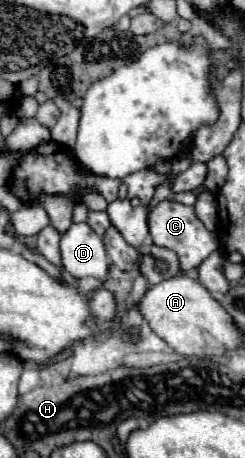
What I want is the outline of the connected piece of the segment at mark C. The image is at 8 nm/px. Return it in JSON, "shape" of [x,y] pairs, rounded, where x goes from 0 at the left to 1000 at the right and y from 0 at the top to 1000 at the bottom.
{"shape":[[[661,437],[612,459],[604,498],[612,498],[620,528],[637,537],[694,541],[694,546],[710,546],[727,555],[743,590],[808,585],[890,541],[882,515],[857,502],[841,502],[841,493],[800,472],[792,454],[784,450],[751,450],[735,441],[710,441],[710,437]]]}

